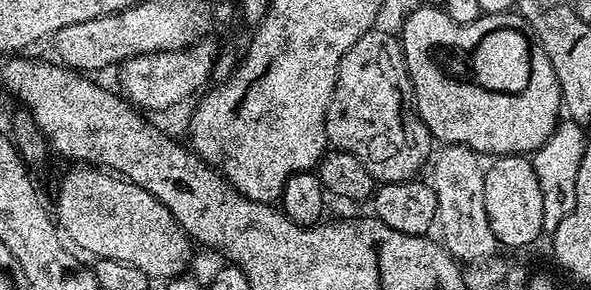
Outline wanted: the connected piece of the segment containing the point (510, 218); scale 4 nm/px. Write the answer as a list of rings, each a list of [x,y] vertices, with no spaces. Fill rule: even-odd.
[[[500,156],[484,172],[486,180],[486,216],[497,243],[504,246],[528,246],[545,233],[542,220],[542,188],[534,176],[531,161],[524,156]]]

